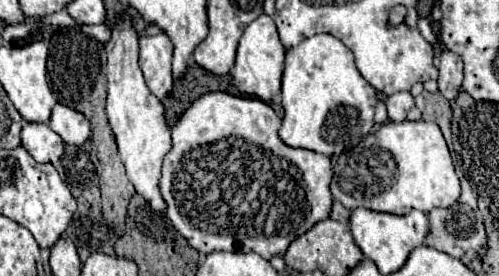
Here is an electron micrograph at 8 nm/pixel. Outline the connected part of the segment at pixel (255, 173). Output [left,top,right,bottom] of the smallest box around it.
[160,92,332,260]

